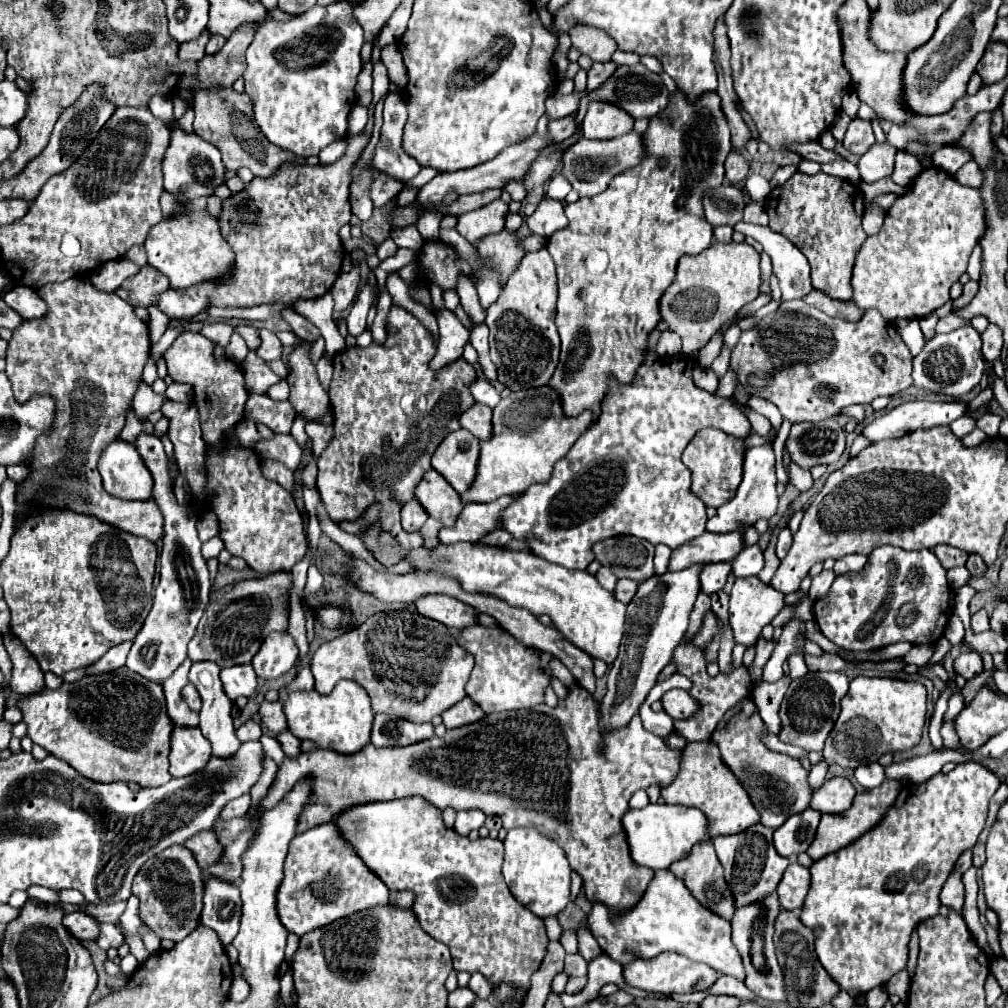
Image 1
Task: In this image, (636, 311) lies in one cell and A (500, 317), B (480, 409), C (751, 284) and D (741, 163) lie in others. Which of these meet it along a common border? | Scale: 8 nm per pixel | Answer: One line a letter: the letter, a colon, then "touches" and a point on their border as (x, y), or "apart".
A: touches (556, 311)
B: apart
C: touches (674, 277)
D: touches (724, 165)

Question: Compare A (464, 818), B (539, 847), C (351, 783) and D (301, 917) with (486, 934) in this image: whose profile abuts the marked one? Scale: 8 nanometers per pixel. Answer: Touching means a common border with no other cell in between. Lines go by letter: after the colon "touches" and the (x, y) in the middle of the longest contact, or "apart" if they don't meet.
A: touches (459, 834)
B: touches (509, 889)
C: touches (392, 800)
D: touches (361, 857)

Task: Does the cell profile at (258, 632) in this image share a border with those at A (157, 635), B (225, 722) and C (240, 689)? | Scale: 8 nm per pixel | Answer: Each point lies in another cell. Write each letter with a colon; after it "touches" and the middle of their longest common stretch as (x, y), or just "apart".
A: touches (197, 624)
B: touches (208, 661)
C: touches (235, 665)

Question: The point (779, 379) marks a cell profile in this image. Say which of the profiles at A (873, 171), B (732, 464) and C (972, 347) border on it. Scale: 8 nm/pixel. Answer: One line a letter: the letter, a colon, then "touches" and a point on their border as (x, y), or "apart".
A: apart
B: apart
C: touches (911, 371)

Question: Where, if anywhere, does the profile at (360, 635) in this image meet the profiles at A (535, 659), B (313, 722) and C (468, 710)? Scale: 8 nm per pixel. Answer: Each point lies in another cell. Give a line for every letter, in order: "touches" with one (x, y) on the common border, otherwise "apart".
A: touches (473, 665)
B: touches (355, 682)
C: touches (453, 705)

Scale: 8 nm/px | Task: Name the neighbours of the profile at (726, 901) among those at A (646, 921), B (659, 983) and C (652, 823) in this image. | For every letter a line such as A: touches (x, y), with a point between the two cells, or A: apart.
A: touches (695, 897)
B: apart
C: touches (689, 852)

